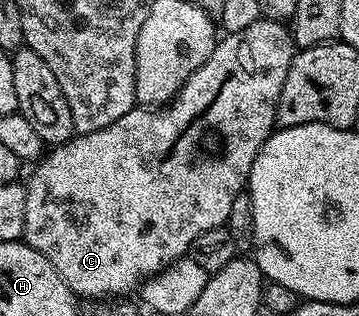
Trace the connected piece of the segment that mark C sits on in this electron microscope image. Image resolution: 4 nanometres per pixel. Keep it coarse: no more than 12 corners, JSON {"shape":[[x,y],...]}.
{"shape":[[226,34],[174,101],[54,146],[22,240],[115,299],[226,226],[297,46]]}

